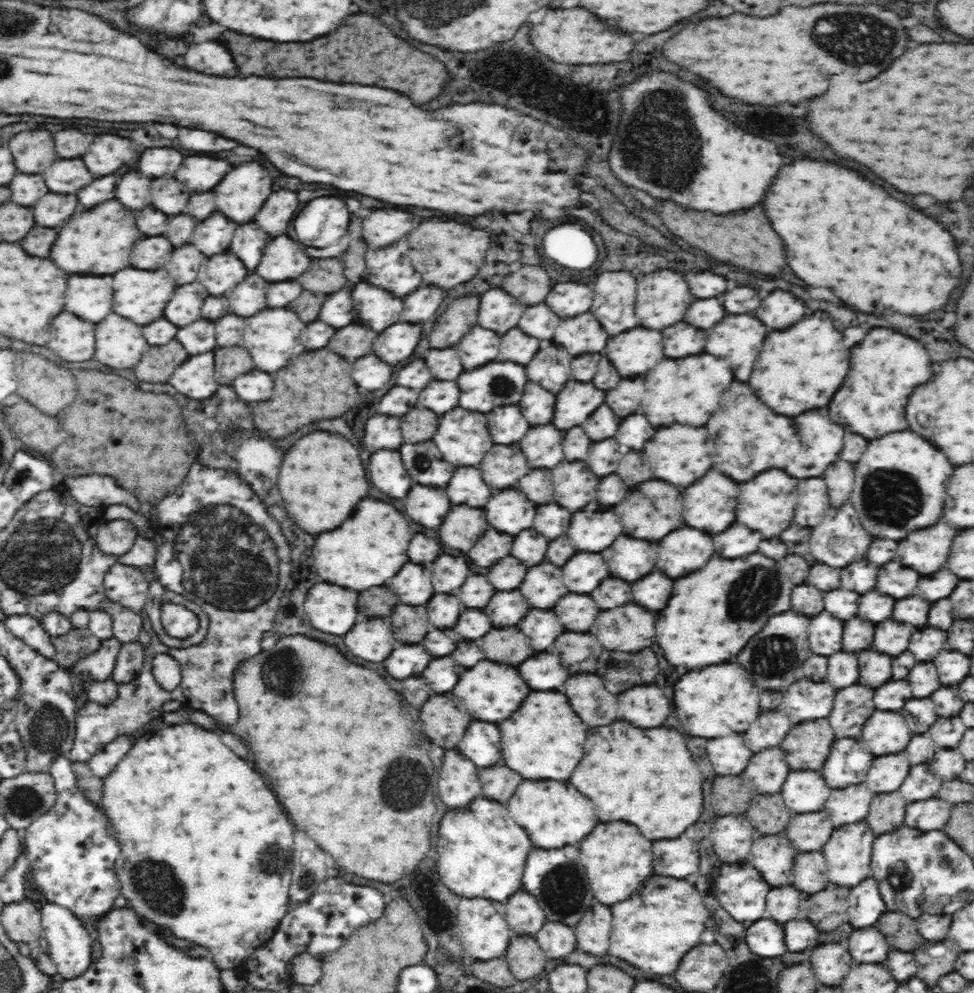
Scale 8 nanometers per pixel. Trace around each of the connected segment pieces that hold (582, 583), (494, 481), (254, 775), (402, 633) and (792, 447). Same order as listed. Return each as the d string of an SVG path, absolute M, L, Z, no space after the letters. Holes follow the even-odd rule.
M580 552L562 566L562 578L570 592L590 594L604 578L608 578L608 566L600 554Z
M496 444L488 456L480 462L480 470L484 480L492 488L510 488L516 486L522 476L528 474L528 462L520 448L514 446L500 446Z
M192 723L180 724L180 726L168 726L164 730L158 730L156 734L148 734L144 738L140 738L132 750L115 764L113 771L109 773L103 782L103 792L101 801L98 803L104 814L108 816L106 822L110 822L110 834L116 836L118 846L121 848L120 856L114 864L113 870L117 874L117 880L121 883L121 894L130 902L129 906L134 906L138 914L145 916L150 923L155 926L168 928L172 934L178 938L188 940L190 944L198 945L208 949L209 960L214 961L216 968L220 970L241 969L247 958L264 943L267 943L280 926L284 915L290 910L288 902L290 902L289 888L292 884L292 846L294 846L294 828L290 826L286 814L282 812L280 802L276 800L276 796L266 788L262 776L258 772L254 772L242 758L238 758L234 752L230 752L230 748L226 748L220 740L218 734L202 730L198 725ZM236 920L242 920L242 932L244 936L238 936L236 940L232 938L232 934L240 934L240 932L230 932L230 930L238 930L234 926Z
M396 606L392 612L392 628L396 644L416 644L424 640L428 632L428 614L426 608Z
M734 382L724 392L720 408L712 414L706 428L716 442L718 458L714 460L714 468L740 482L750 480L760 470L784 468L800 450L798 432L790 426L790 418L774 414L754 396L754 390L746 382Z

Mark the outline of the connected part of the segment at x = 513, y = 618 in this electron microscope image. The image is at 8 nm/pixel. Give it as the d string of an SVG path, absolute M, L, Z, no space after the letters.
M512 590L512 592L494 594L490 604L482 610L484 610L484 614L488 614L488 618L492 620L494 626L502 628L502 626L518 624L526 616L530 606L524 600L524 596L520 594L520 590Z

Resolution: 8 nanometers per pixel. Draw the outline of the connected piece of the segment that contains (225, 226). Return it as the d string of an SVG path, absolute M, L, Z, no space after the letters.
M216 212L196 226L192 234L192 244L206 256L226 252L236 228L238 224L232 224L226 216L220 216L220 212Z

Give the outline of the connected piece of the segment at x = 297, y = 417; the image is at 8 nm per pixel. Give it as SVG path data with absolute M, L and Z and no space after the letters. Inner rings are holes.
M320 348L314 352L302 352L294 356L290 362L292 364L286 370L280 370L278 376L274 378L276 392L272 392L272 396L262 402L262 410L272 410L272 412L254 414L256 428L266 430L272 438L282 438L310 422L338 418L356 404L358 392L354 380L350 378L352 366L346 360L342 360L338 354L330 352L328 348ZM284 386L290 392L284 392Z

